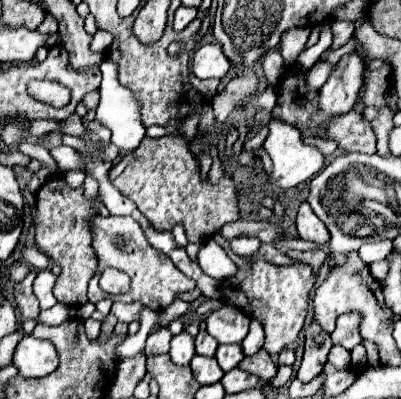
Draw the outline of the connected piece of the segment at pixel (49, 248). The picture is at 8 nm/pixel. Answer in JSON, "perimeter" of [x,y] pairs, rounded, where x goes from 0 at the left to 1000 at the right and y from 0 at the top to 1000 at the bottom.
{"perimeter":[[[152,431],[132,436],[92,481],[92,541],[87,541],[87,581],[92,581],[92,617],[112,632],[147,672],[152,687],[142,692],[137,712],[137,747],[167,767],[197,772],[217,757],[217,707],[242,677],[242,647],[227,622],[227,581],[222,556],[242,536],[237,506],[222,506],[207,491],[207,471],[182,476],[167,466]]]}

